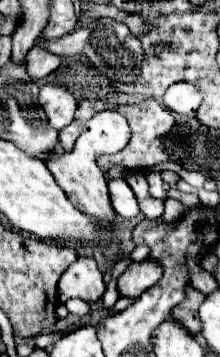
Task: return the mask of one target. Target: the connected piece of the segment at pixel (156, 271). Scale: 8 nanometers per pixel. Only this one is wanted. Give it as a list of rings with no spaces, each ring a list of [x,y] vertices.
[[[145,257],[139,263],[131,263],[127,271],[119,277],[117,283],[119,293],[123,297],[139,297],[143,291],[153,287],[161,279],[161,275],[163,275],[161,265],[155,259]]]

